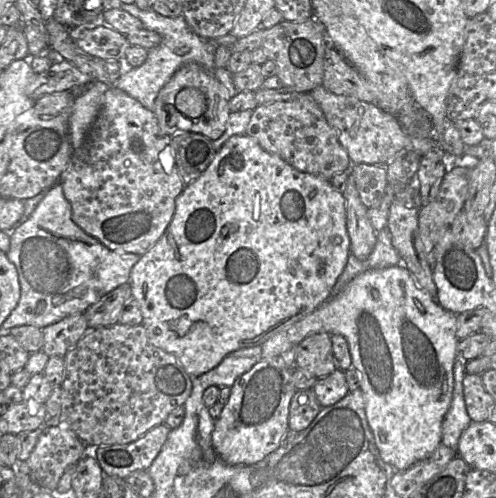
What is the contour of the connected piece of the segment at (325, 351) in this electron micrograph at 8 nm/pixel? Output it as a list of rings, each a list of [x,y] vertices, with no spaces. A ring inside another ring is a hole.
[[[325,332],[307,336],[295,347],[295,366],[317,379],[337,370],[332,352],[331,335]]]

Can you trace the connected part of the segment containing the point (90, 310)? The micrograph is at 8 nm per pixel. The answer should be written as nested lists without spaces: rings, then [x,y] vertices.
[[[124,283],[105,294],[84,311],[89,328],[112,326],[119,321],[125,302],[132,297],[131,286]]]

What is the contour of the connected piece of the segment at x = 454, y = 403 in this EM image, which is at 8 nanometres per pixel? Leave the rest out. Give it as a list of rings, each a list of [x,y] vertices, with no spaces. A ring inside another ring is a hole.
[[[456,356],[453,367],[454,385],[452,400],[442,422],[441,443],[453,450],[458,449],[459,439],[471,423],[463,396],[463,379],[466,375],[466,362],[464,358]]]

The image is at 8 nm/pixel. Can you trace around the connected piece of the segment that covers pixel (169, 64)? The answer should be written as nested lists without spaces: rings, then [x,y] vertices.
[[[121,4],[121,9],[138,18],[144,29],[157,32],[161,36],[161,43],[148,49],[146,61],[137,68],[126,68],[115,82],[115,87],[123,90],[139,101],[145,108],[153,112],[154,103],[160,90],[168,83],[173,74],[184,64],[196,63],[206,72],[214,75],[227,89],[229,97],[234,97],[239,91],[233,82],[233,75],[226,67],[217,68],[214,64],[217,45],[209,39],[203,39],[195,34],[186,23],[184,17],[166,17],[153,9],[141,10],[136,4]]]

